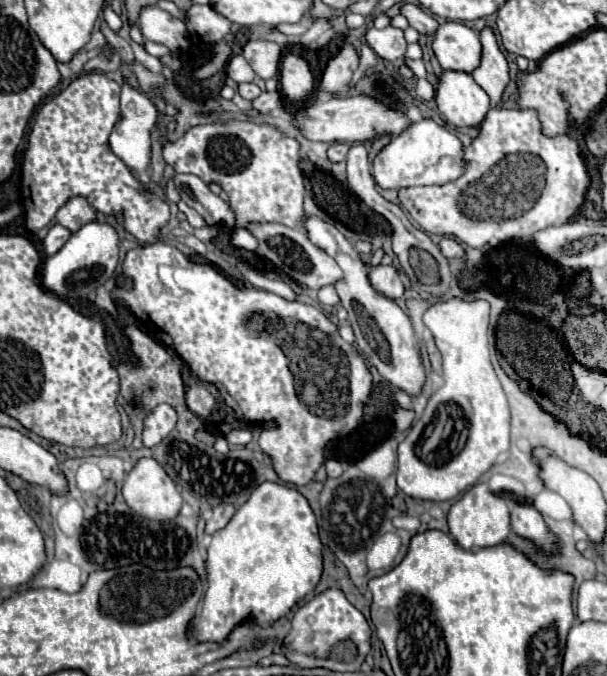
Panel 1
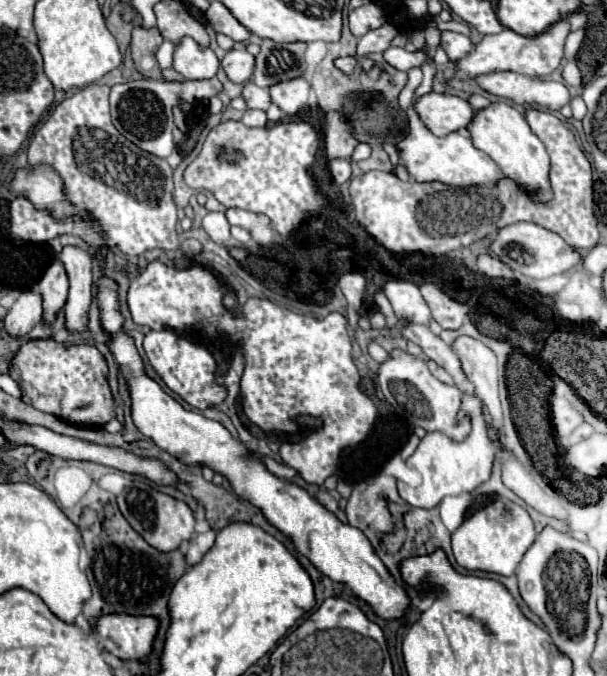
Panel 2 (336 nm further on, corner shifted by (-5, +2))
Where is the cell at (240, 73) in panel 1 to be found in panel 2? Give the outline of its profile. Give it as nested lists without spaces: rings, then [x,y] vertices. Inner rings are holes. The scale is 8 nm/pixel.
[[[232,49],[222,59],[222,67],[230,81],[246,83],[250,81],[252,71],[254,71],[254,57],[246,49]]]

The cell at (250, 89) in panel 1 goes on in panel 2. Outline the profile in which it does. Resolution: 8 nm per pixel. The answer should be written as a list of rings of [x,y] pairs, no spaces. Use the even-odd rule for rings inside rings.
[[[248,81],[244,85],[244,91],[242,91],[242,97],[248,105],[248,109],[260,109],[260,111],[266,111],[270,107],[270,93],[258,85],[254,85],[252,81]]]

